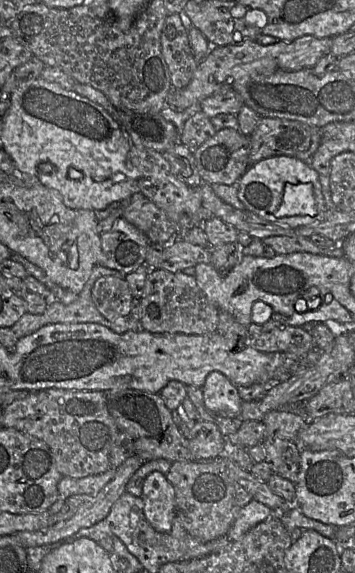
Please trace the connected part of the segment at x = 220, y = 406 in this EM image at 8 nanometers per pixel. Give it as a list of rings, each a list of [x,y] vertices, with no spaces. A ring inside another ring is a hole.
[[[211,372],[201,388],[206,409],[217,415],[237,419],[242,405],[238,387],[223,374]]]

